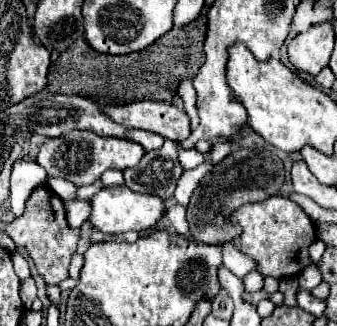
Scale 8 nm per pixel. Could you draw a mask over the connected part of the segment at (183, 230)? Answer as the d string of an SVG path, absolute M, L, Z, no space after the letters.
M180 204L172 206L166 216L168 216L170 224L174 226L174 230L176 230L180 236L184 236L184 238L188 238L188 240L192 240L192 242L198 242L198 240L194 240L192 234L190 234L190 228L188 228L188 222L186 222L186 208L184 208L184 206L180 206Z

